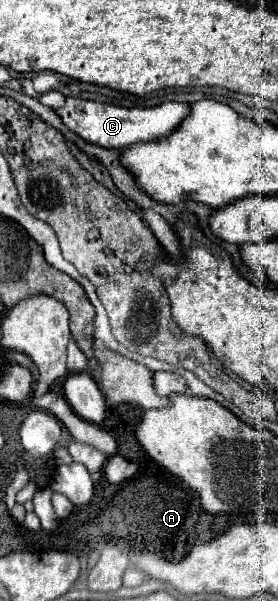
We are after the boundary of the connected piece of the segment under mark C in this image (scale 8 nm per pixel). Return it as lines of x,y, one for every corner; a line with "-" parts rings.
66,98
64,106
56,110
62,122
82,136
86,142
102,148
124,148
138,142
156,140
168,136
172,130
180,126
180,122
188,116
188,106
178,102
164,102
152,108
124,108
114,104
102,104
94,100
80,100
80,98

